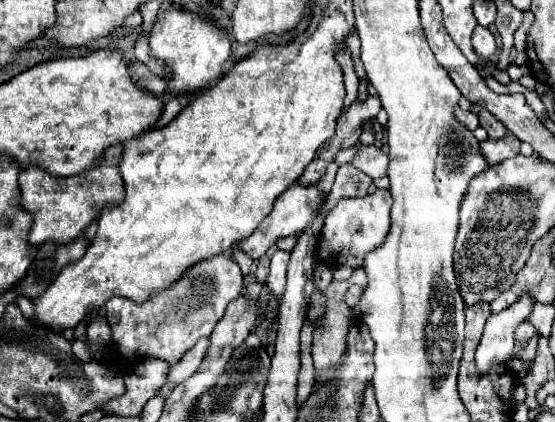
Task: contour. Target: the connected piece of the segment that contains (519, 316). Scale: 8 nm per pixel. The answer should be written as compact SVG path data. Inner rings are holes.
M523 295L515 305L487 319L481 343L475 353L475 367L481 369L481 373L513 357L513 347L515 347L513 331L521 321L525 321L531 307L533 299L529 295Z

